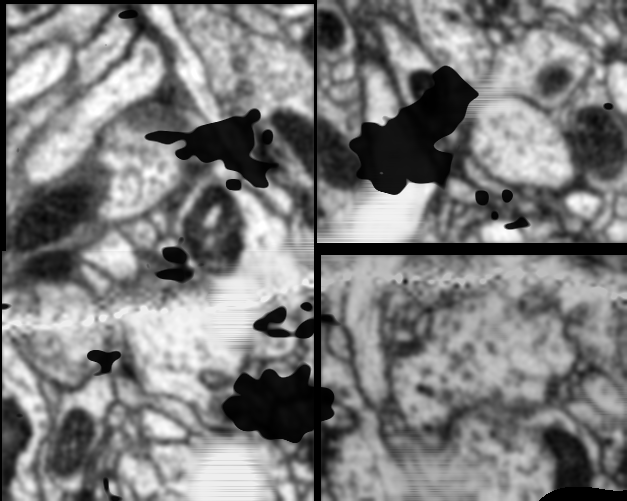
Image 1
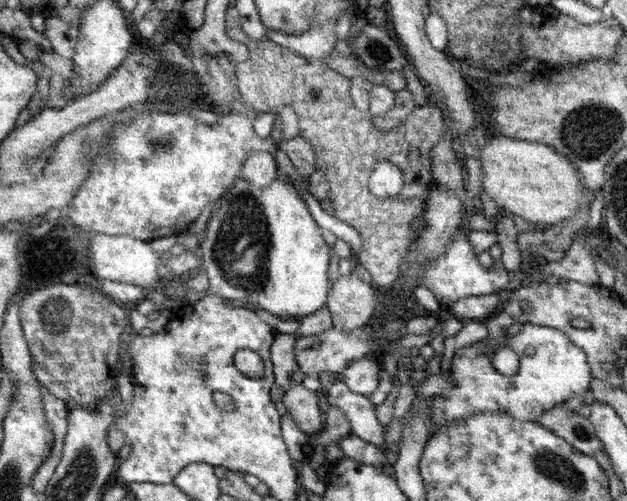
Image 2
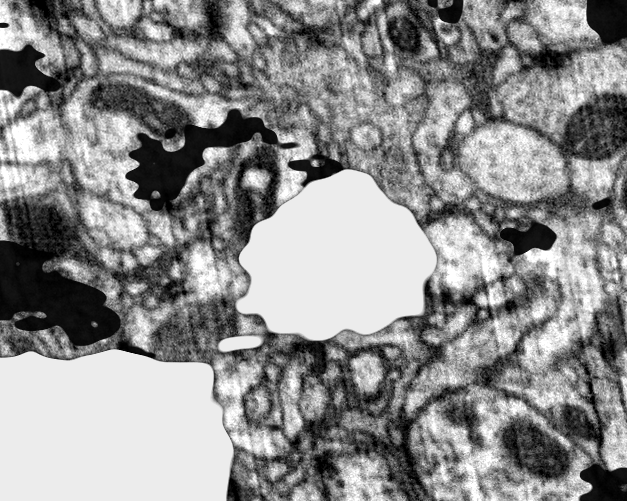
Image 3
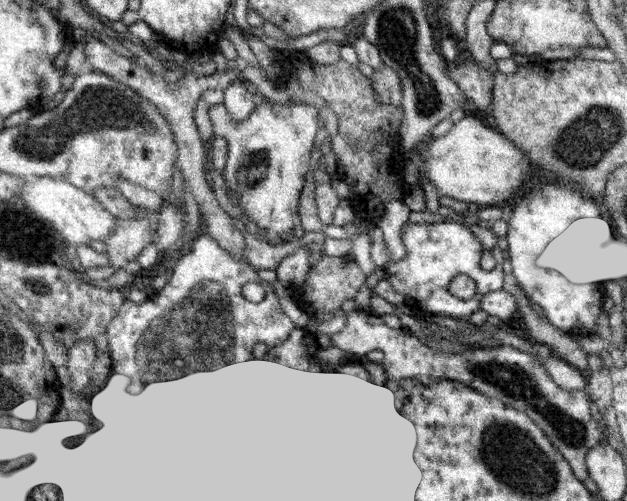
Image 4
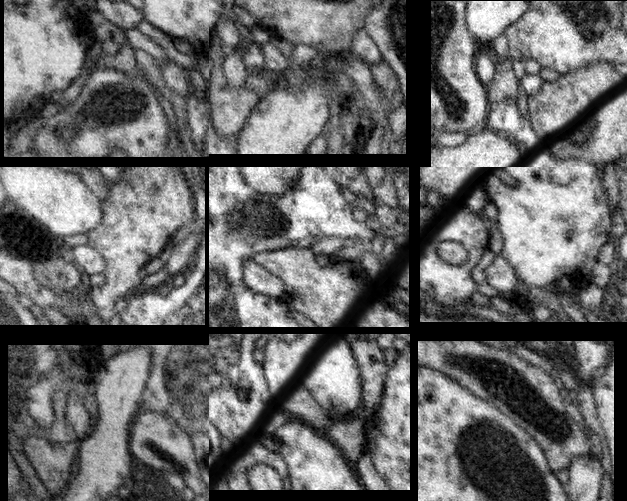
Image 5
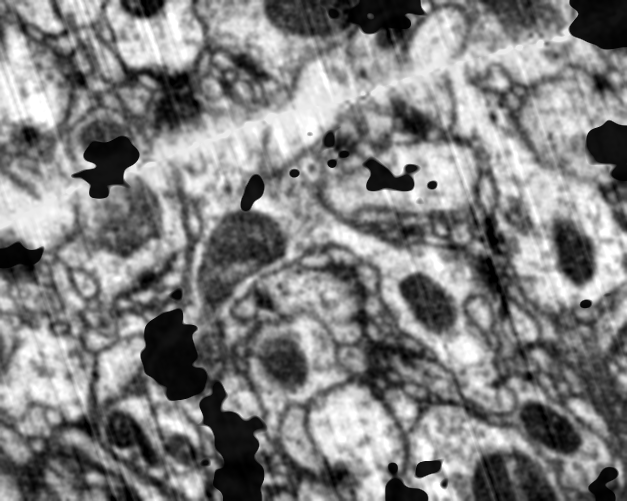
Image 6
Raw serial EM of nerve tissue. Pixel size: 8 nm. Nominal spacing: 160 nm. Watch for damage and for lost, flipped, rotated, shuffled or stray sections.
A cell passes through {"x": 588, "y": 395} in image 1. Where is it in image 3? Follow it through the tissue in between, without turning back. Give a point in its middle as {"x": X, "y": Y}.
{"x": 618, "y": 451}

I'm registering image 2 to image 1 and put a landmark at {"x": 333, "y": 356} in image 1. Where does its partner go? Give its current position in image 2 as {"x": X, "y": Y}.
{"x": 342, "y": 383}

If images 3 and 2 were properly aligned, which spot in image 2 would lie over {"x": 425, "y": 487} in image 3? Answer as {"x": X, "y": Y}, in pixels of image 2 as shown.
{"x": 428, "y": 499}

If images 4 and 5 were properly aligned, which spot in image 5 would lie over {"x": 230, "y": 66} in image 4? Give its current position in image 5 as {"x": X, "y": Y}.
{"x": 227, "y": 63}

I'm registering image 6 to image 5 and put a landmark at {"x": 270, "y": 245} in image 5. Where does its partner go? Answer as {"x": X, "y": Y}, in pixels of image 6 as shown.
{"x": 264, "y": 264}

